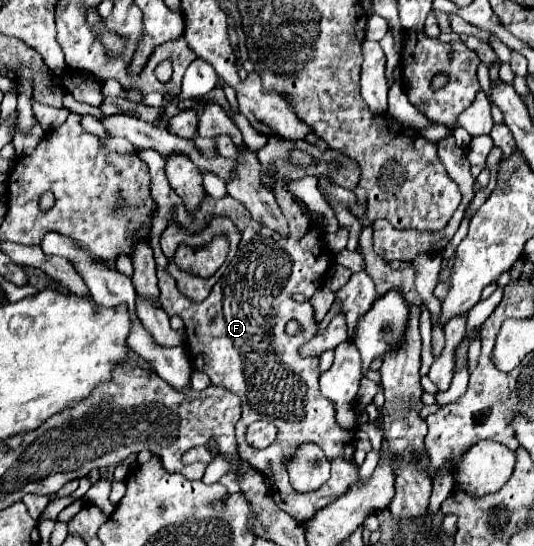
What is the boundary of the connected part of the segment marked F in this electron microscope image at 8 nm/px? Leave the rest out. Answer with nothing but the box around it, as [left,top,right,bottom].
[139,137,359,523]

